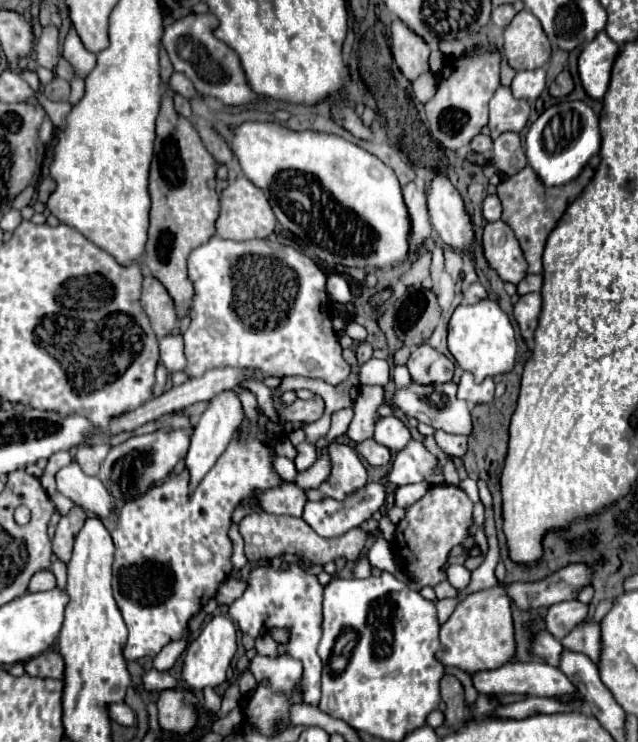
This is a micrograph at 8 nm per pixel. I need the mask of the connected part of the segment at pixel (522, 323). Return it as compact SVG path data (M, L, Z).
M527 293L527 295L523 295L515 303L515 307L513 307L513 315L515 315L515 321L519 325L521 337L525 339L525 343L527 343L529 349L533 347L533 333L537 329L539 313L541 313L541 295L539 293Z

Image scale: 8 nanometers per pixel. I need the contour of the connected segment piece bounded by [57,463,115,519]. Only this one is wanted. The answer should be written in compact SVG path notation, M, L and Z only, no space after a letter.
M71 463L57 473L57 489L99 519L107 519L115 509L115 499L103 483L97 477L85 475L77 463Z

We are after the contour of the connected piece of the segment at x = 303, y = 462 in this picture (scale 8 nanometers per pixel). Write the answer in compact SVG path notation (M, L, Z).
M307 441L301 443L301 447L295 447L297 449L297 455L295 455L295 467L297 469L307 469L309 465L313 465L315 457L317 457L317 451L313 445L309 445Z

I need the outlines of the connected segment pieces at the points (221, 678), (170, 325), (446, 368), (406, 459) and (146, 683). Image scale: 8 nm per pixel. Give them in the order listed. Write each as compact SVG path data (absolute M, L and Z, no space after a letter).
M213 615L201 635L189 643L187 651L185 651L185 661L183 661L183 681L189 689L193 691L201 691L203 687L217 687L221 683L225 683L225 673L231 665L231 659L237 651L237 627L235 623L225 617L225 615Z
M147 275L143 279L141 305L143 305L143 311L147 313L147 317L151 319L151 327L157 337L165 337L175 329L175 325L179 321L177 311L175 311L175 303L169 297L163 283L159 283L151 275Z
M423 343L413 349L407 369L409 369L413 381L417 381L421 385L431 385L431 383L451 381L455 365L443 353L439 353L433 347Z
M411 441L393 457L393 469L385 479L395 487L421 481L427 481L429 485L445 485L443 473L435 471L437 463L439 459L429 453L421 441Z
M149 669L143 675L143 689L145 691L161 691L163 687L177 687L177 681L169 673L161 673L157 669Z

